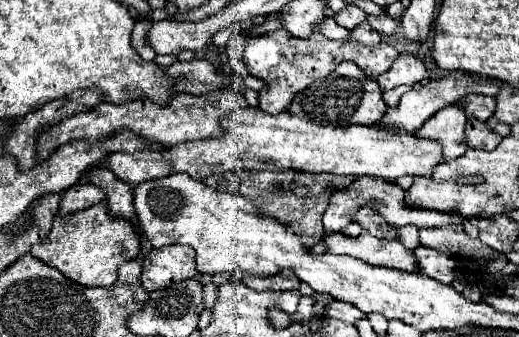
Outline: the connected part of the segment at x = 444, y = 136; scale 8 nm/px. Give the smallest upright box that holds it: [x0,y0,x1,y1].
[418,105,468,159]

